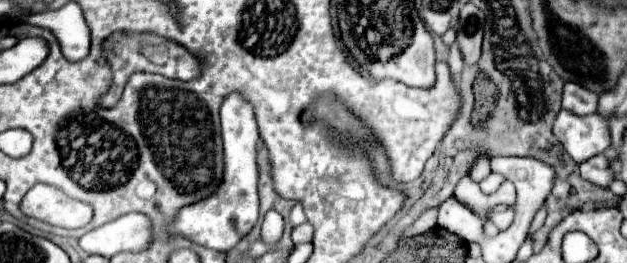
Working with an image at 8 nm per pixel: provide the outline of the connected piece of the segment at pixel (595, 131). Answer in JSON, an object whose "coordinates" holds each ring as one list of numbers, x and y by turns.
{"coordinates":[[561,109,553,125,553,135,575,163,583,163,611,147,609,125,597,113,577,117]]}

